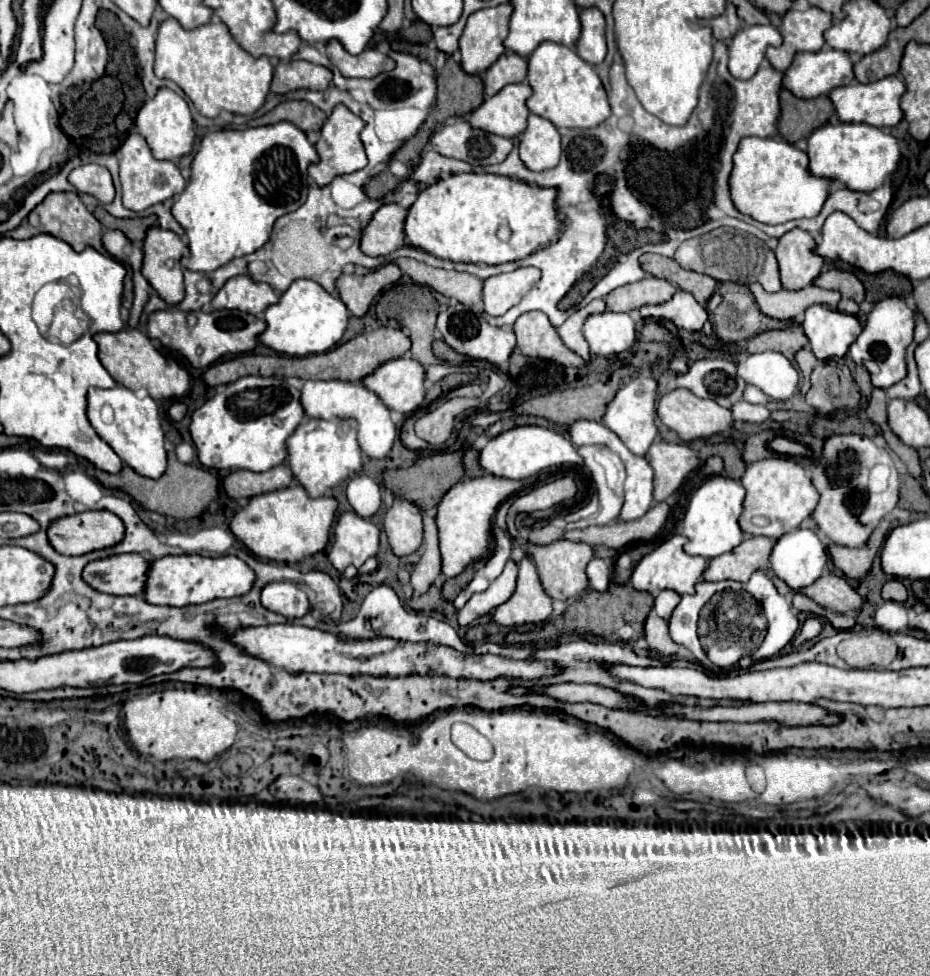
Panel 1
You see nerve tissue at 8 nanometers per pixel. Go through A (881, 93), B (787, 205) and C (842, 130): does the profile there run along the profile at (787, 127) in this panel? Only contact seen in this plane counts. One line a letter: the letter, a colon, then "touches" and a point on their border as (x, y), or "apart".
A: touches (833, 104)
B: touches (786, 140)
C: touches (818, 127)

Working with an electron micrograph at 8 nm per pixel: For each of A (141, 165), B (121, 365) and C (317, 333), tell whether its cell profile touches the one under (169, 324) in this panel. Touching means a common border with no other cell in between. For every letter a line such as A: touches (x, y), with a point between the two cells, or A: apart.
A: apart
B: touches (148, 336)
C: touches (264, 330)

